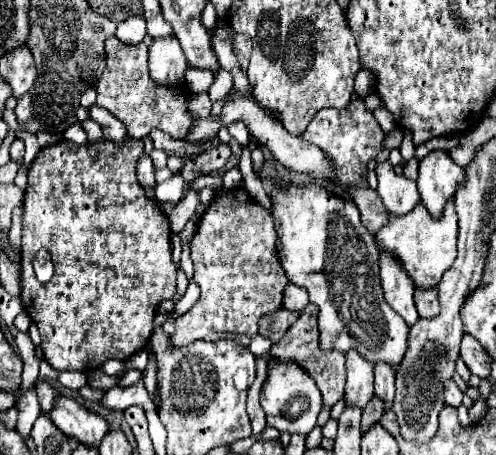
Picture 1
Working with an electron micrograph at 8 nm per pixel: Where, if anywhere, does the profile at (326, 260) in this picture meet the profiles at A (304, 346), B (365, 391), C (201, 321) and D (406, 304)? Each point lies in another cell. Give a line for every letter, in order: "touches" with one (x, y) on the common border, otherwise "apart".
A: touches (319, 331)
B: touches (361, 355)
C: touches (275, 248)
D: touches (383, 292)

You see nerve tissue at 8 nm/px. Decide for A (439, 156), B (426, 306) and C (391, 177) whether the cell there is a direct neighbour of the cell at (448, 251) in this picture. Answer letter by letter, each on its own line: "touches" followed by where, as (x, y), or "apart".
A: touches (431, 213)
B: touches (426, 287)
C: touches (404, 213)

